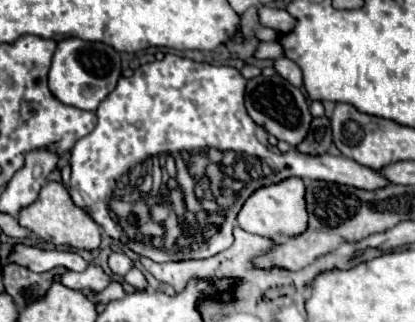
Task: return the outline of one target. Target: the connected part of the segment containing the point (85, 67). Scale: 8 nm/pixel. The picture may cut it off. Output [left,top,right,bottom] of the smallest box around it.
[49,38,121,110]

